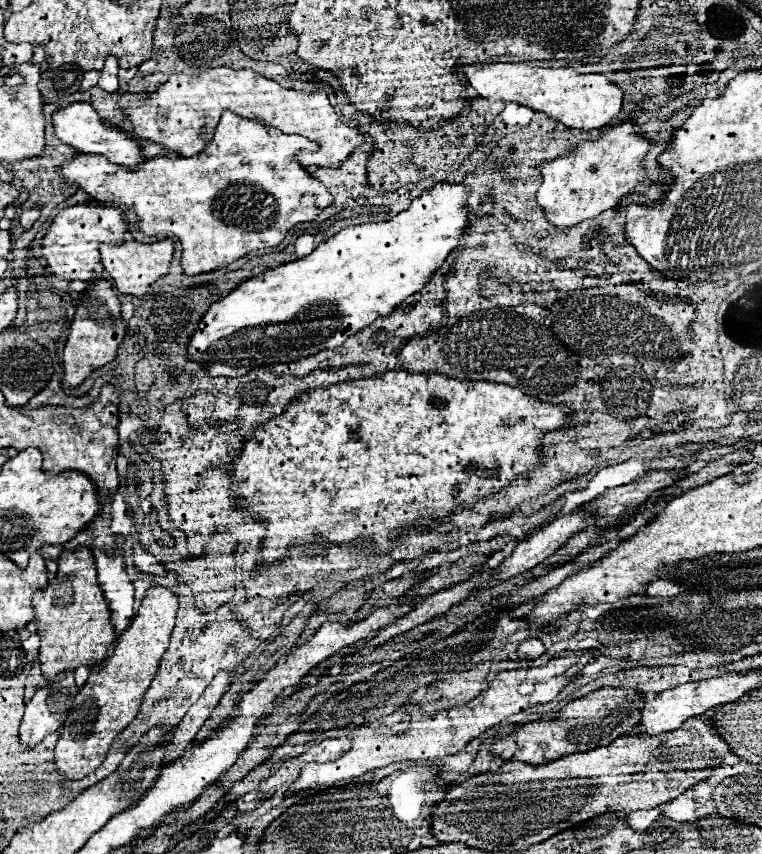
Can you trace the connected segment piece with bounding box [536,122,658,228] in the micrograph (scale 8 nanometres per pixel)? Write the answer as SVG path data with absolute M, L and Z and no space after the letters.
M624 122L594 142L580 142L574 152L542 164L542 184L538 188L536 202L550 224L556 228L572 228L584 220L596 218L604 210L614 208L628 194L642 192L654 198L652 194L658 188L648 180L646 168L642 166L648 150L650 142L636 132L634 122Z

